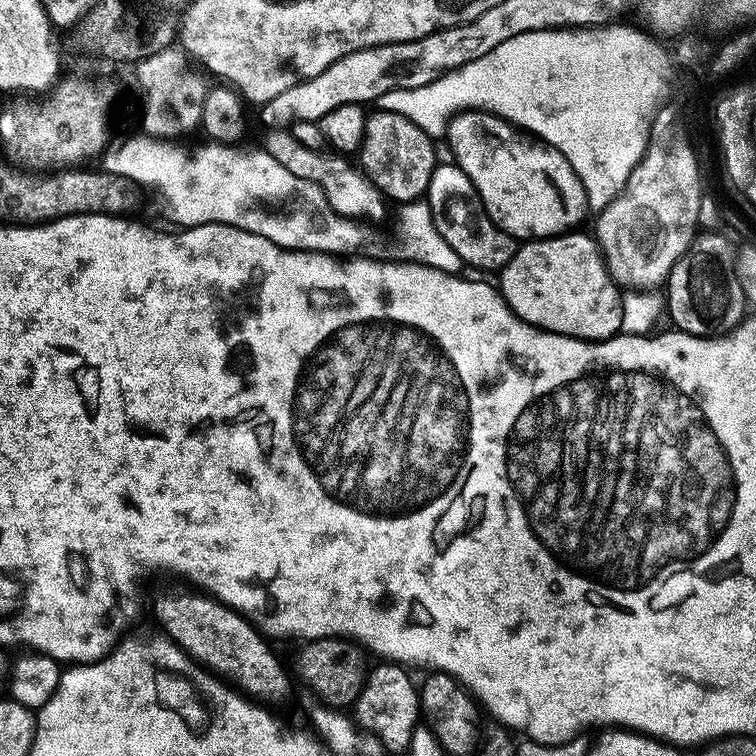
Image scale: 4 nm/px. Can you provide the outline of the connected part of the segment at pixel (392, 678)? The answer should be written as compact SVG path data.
M380 662L377 665L373 672L371 669L365 675L364 685L354 705L354 719L363 731L376 737L389 753L404 754L422 716L418 688L415 683L412 685L411 678L407 676L409 673L401 665L391 662Z

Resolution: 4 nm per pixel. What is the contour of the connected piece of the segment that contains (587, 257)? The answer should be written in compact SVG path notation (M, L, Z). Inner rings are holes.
M580 231L521 243L514 258L500 269L498 287L510 310L525 324L589 342L608 340L620 332L622 292L604 265L599 244Z

